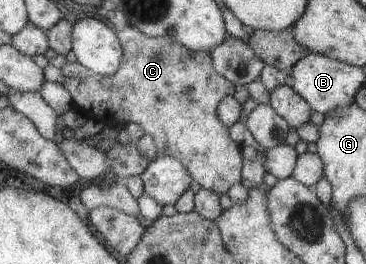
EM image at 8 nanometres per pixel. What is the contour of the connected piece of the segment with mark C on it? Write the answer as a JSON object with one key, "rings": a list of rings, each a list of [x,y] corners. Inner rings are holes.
{"rings":[[[133,26],[122,29],[116,37],[123,55],[114,74],[98,76],[77,62],[66,62],[60,68],[64,77],[61,85],[70,95],[74,108],[86,118],[101,120],[106,125],[138,125],[152,139],[157,154],[177,160],[200,188],[214,191],[218,196],[226,194],[232,185],[241,181],[244,160],[241,157],[242,146],[230,139],[228,129],[218,120],[215,112],[220,101],[231,96],[235,87],[214,70],[208,52],[190,52],[172,37],[152,38],[143,35]]]}

